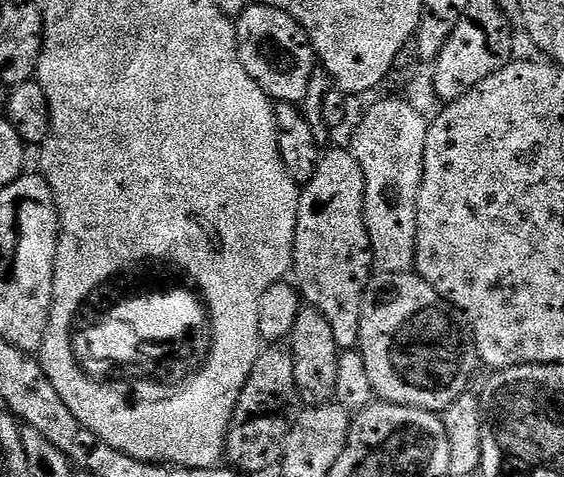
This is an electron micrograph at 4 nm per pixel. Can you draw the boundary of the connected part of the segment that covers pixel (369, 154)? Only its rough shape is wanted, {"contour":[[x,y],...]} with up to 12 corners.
{"contour":[[381,98],[352,131],[378,273],[413,272],[430,121]]}

